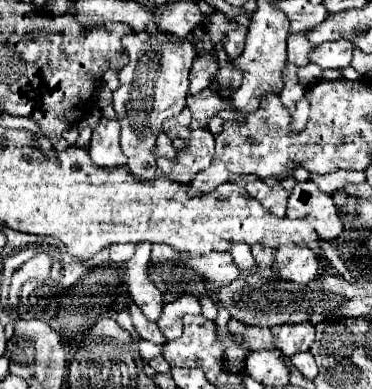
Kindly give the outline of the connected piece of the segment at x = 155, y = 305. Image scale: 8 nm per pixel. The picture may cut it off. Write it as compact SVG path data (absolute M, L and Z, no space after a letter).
M137 243L133 257L125 265L125 275L131 299L143 311L143 315L147 315L149 321L157 321L163 309L163 299L161 291L149 277L149 265L151 265L151 243Z

